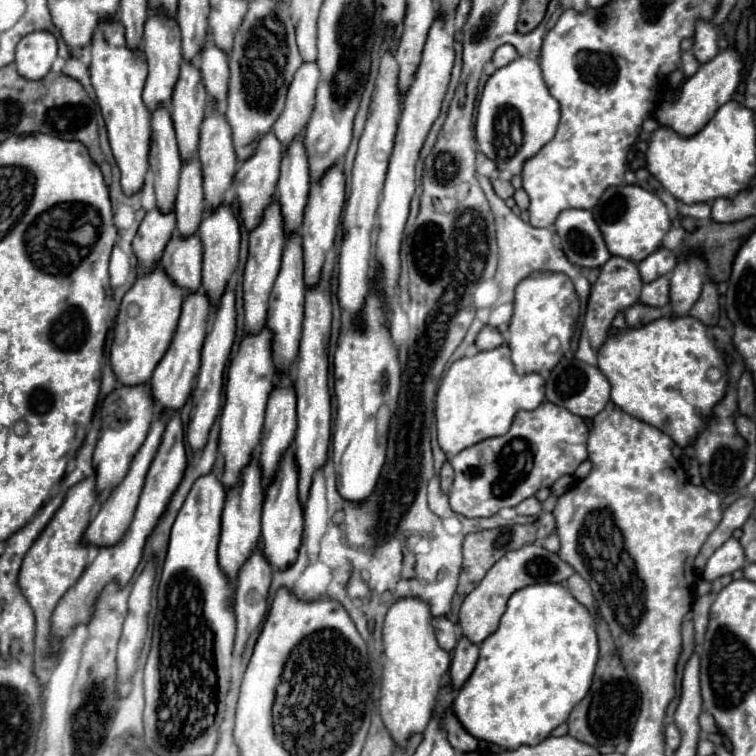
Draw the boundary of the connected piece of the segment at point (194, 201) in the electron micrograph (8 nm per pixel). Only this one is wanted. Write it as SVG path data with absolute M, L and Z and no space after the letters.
M192 158L182 164L180 186L176 196L176 220L180 234L194 234L204 216L204 188L202 188L202 164Z

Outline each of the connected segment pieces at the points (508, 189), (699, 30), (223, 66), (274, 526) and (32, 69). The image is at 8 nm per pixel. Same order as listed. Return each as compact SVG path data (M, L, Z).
M494 180L492 182L492 186L494 186L494 190L496 190L496 194L502 198L502 200L508 200L512 194L514 194L514 188L512 188L512 184L508 182L508 180Z
M698 18L694 24L694 46L692 54L698 58L700 64L712 60L718 54L718 44L716 44L716 28L712 20Z
M206 44L202 48L202 54L198 56L198 68L204 78L204 86L218 104L224 104L226 90L228 90L228 54L218 48L216 44Z
M288 448L280 460L280 466L266 488L264 510L262 510L262 552L270 566L286 568L296 562L298 548L302 544L302 504L298 502L298 466L294 462L294 450Z
M38 30L22 38L16 46L16 68L28 80L40 80L52 68L58 56L56 36L48 30Z

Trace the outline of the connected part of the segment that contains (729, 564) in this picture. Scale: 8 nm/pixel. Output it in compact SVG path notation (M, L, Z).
M730 538L710 556L710 560L702 572L702 578L712 582L724 574L732 574L732 572L744 568L744 564L746 564L746 556L744 556L742 544L736 538Z

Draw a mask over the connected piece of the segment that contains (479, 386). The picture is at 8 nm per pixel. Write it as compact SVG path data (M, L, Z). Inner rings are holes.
M506 344L494 350L478 352L472 358L456 360L440 380L436 394L436 426L440 448L448 458L452 458L468 446L506 434L518 410L536 410L544 402L544 384L546 380L538 372L518 374L514 370L510 348Z

